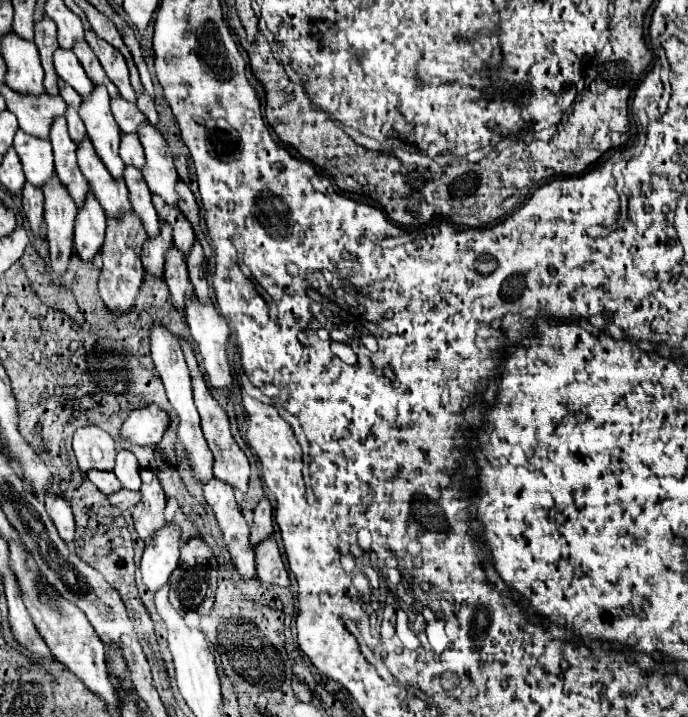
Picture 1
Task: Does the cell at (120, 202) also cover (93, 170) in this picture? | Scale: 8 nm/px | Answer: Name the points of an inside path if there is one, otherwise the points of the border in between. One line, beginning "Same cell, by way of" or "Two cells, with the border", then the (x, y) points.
Same cell, by way of (105, 187)

